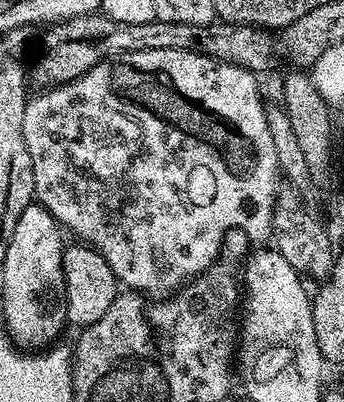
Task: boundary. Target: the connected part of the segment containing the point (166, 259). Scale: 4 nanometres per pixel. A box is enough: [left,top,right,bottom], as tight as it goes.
[23,50,281,298]

